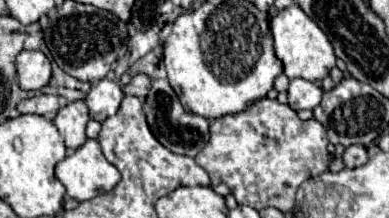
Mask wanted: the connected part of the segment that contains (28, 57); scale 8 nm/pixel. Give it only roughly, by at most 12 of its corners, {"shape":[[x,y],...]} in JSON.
{"shape":[[42,51],[16,57],[18,85],[38,91],[50,81],[50,61]]}

